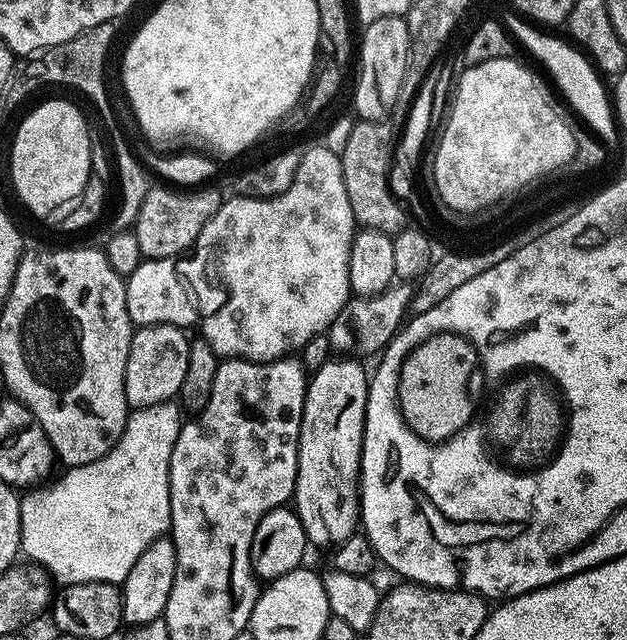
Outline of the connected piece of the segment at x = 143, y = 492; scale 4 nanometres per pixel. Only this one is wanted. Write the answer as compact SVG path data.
M170 400L134 409L116 446L102 458L66 469L61 482L45 495L22 497L24 557L37 562L33 564L48 571L62 587L76 582L124 583L135 560L170 529L169 459L183 425L180 408Z

